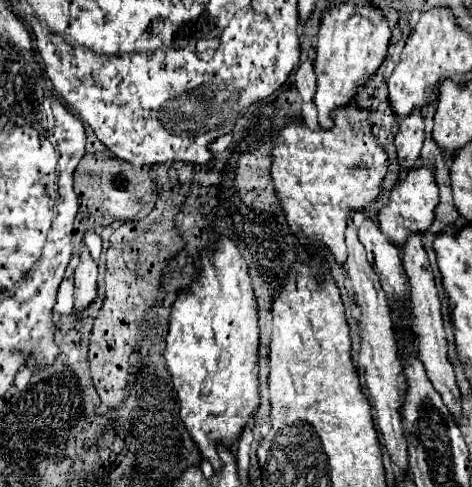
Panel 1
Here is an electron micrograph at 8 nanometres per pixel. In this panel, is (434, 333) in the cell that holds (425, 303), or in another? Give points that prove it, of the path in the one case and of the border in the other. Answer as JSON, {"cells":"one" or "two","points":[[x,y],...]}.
{"cells":"one","points":[[429,330]]}

